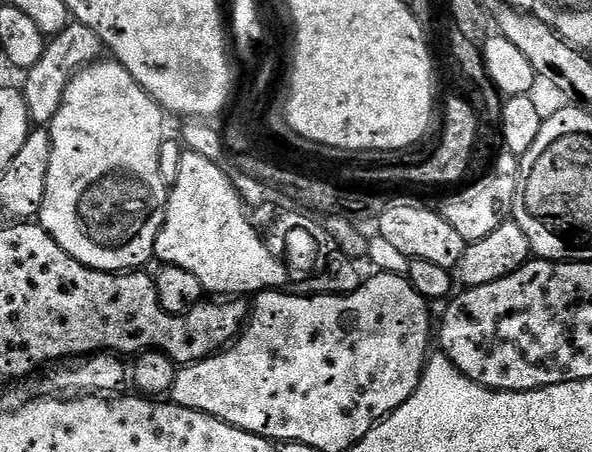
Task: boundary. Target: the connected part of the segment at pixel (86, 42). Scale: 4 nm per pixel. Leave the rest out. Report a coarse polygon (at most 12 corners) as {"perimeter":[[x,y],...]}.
{"perimeter":[[78,22],[52,37],[21,84],[32,125],[47,126],[103,43]]}

